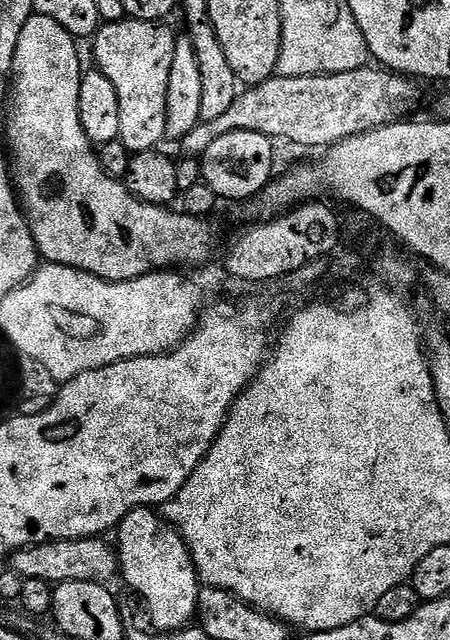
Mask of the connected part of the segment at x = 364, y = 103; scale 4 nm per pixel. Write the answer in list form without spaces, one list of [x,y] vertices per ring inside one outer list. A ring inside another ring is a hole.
[[[369,66],[329,76],[281,76],[245,87],[237,95],[234,106],[219,118],[205,120],[186,138],[178,141],[188,156],[203,157],[204,151],[222,134],[234,130],[250,130],[279,142],[289,140],[304,148],[327,150],[333,144],[351,136],[403,121],[416,108],[420,92],[415,79],[401,76],[399,72]]]

